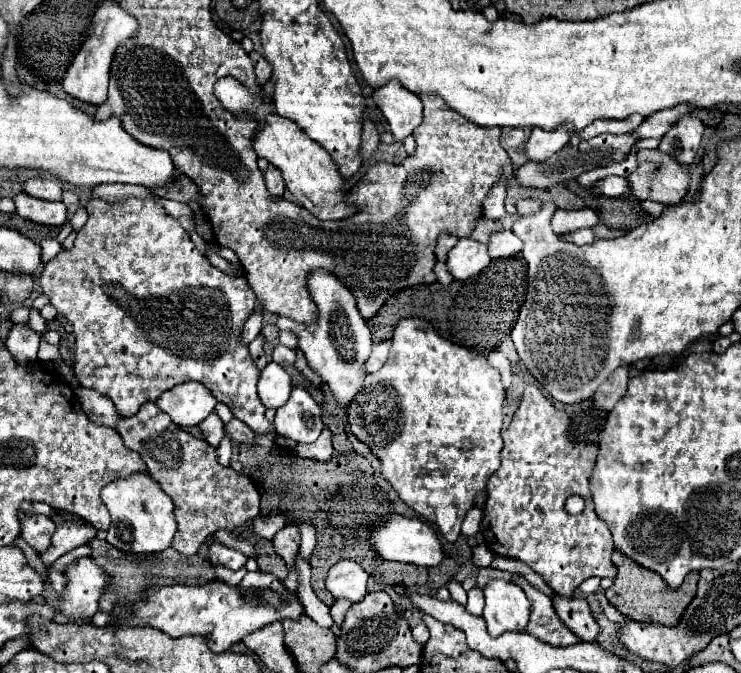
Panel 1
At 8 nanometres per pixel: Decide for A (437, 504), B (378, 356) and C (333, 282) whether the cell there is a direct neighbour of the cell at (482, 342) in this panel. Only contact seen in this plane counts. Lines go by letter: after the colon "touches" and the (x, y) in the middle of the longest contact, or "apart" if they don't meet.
A: touches (438, 334)
B: touches (381, 341)
C: touches (370, 331)

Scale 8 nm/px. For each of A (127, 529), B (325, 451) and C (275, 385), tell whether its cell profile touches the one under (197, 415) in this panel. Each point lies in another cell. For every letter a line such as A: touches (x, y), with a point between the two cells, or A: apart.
A: apart
B: apart
C: apart

